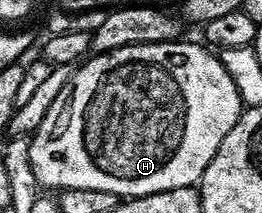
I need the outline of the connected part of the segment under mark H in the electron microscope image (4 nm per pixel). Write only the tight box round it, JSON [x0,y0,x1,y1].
[31,41,243,197]

